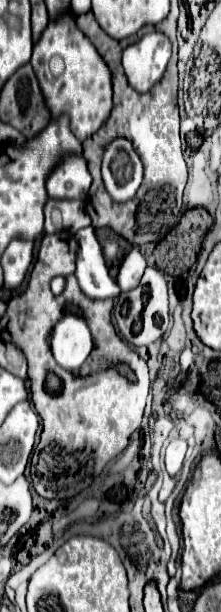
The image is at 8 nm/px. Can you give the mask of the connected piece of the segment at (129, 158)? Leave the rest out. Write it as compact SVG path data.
M125 138L113 140L103 156L103 182L115 202L127 202L135 196L141 178L143 164L137 158L133 146Z

